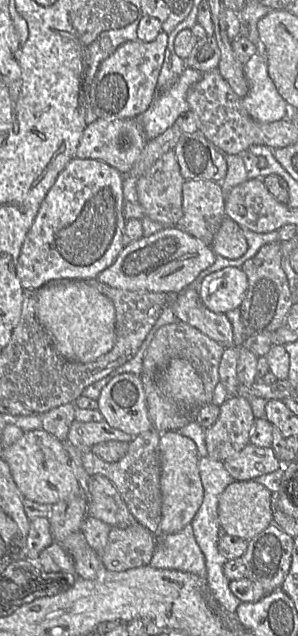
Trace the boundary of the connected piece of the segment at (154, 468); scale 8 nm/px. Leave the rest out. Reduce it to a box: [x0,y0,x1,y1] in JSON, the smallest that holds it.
[82,429,162,535]

